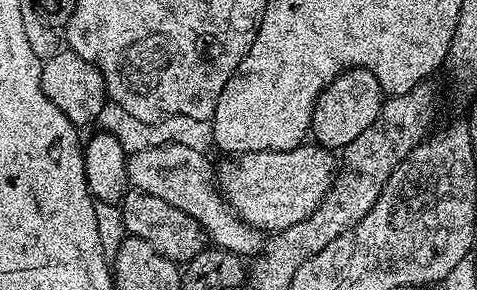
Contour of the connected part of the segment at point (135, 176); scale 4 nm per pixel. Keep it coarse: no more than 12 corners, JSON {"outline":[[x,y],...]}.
{"outline":[[198,147],[134,152],[127,181],[254,257],[265,235],[231,208]]}

